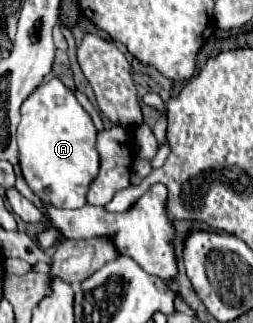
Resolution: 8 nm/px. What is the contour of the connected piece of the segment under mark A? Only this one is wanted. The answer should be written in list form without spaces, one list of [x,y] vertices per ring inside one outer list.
[[[56,77],[44,81],[22,103],[22,119],[18,125],[18,149],[22,177],[28,187],[44,201],[64,209],[86,205],[86,193],[98,175],[96,127],[92,117],[78,103],[76,95]]]

